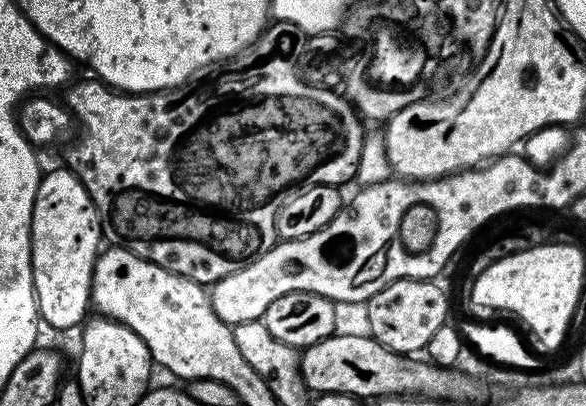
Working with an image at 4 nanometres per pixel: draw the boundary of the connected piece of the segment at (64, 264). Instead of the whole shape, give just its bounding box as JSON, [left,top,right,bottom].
[31,167,101,329]

